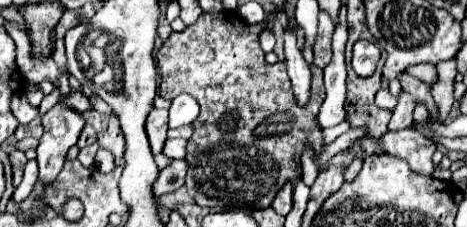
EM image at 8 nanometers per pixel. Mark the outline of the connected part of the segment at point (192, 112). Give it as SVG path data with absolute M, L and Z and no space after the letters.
M186 93L176 95L170 105L170 129L178 129L194 123L198 113L200 113L198 101L192 95L186 95Z

